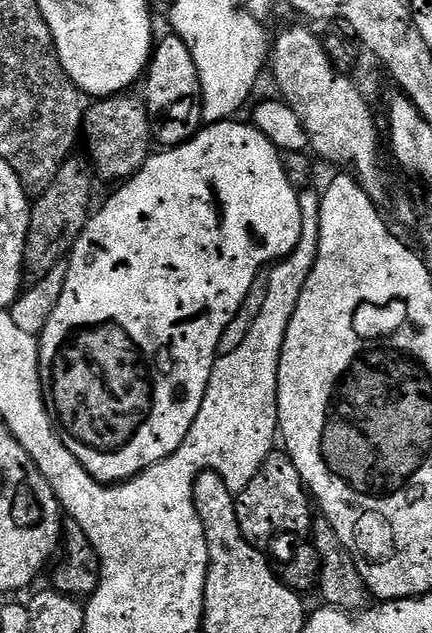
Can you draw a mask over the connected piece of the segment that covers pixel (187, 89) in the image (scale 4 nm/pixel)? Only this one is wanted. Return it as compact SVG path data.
M174 33L160 38L153 49L153 56L145 73L147 83L146 102L153 120L153 131L164 148L179 147L202 131L205 126L203 118L203 86L197 61L189 45Z

